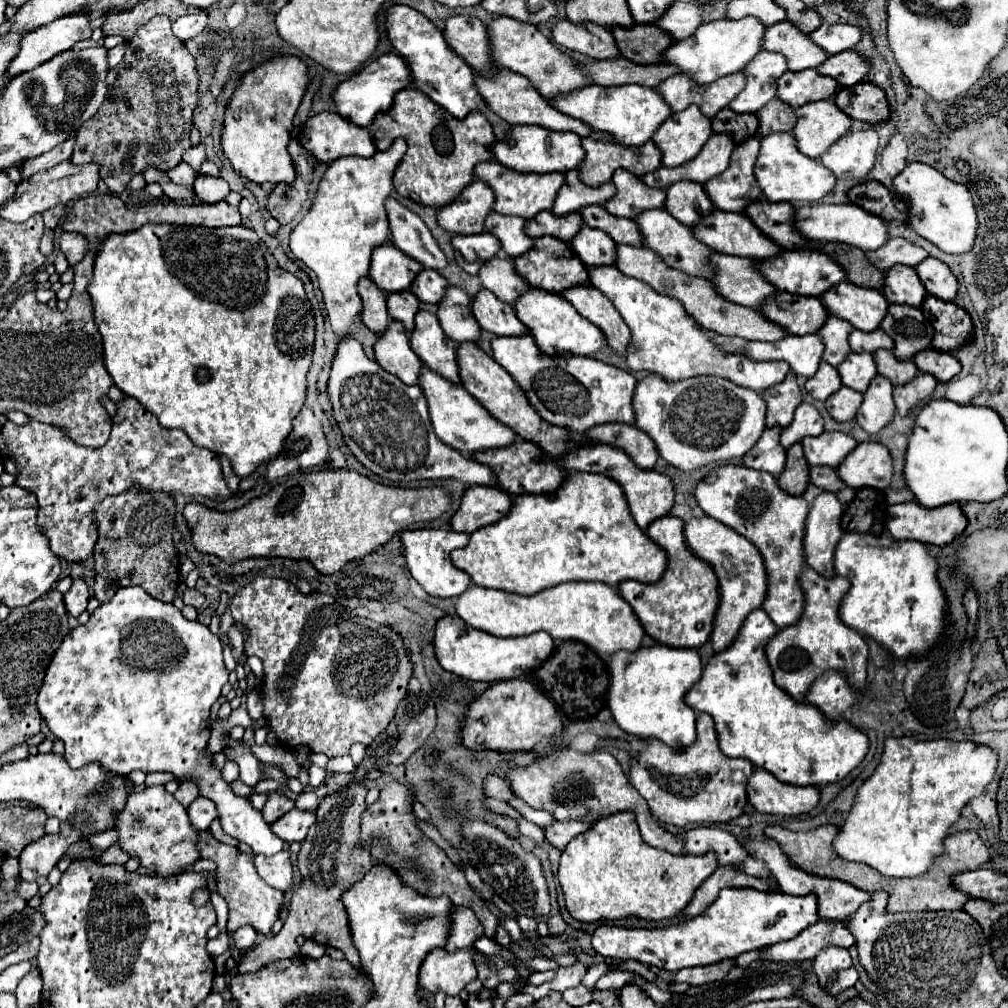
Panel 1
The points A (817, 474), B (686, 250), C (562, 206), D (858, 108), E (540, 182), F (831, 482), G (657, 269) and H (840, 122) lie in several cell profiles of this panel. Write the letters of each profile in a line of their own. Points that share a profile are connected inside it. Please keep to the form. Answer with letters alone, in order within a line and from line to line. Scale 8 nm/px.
A F
B
C
D
E
G
H

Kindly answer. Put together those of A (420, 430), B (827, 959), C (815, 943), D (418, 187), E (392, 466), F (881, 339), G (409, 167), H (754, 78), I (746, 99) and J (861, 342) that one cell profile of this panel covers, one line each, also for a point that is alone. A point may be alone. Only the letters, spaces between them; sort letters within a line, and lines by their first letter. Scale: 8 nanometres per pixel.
A E
B
C
D G
F J
H I

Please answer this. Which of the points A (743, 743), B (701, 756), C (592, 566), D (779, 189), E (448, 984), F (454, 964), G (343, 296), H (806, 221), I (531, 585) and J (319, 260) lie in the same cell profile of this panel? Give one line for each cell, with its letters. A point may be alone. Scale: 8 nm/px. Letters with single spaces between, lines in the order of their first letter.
A
B
C I
D
E F
G J
H

